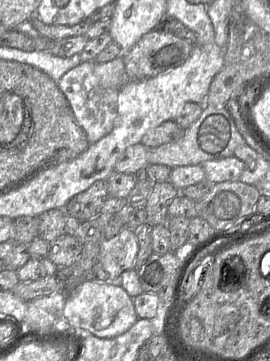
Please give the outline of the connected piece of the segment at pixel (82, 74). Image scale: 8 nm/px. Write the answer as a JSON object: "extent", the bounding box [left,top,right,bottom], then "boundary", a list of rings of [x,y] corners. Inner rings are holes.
{"extent":[57,56,130,144],"boundary":[[[122,56],[105,63],[82,61],[66,72],[57,85],[74,114],[78,124],[85,131],[90,144],[99,141],[115,126],[118,109],[118,95],[130,80],[126,73]]]}

